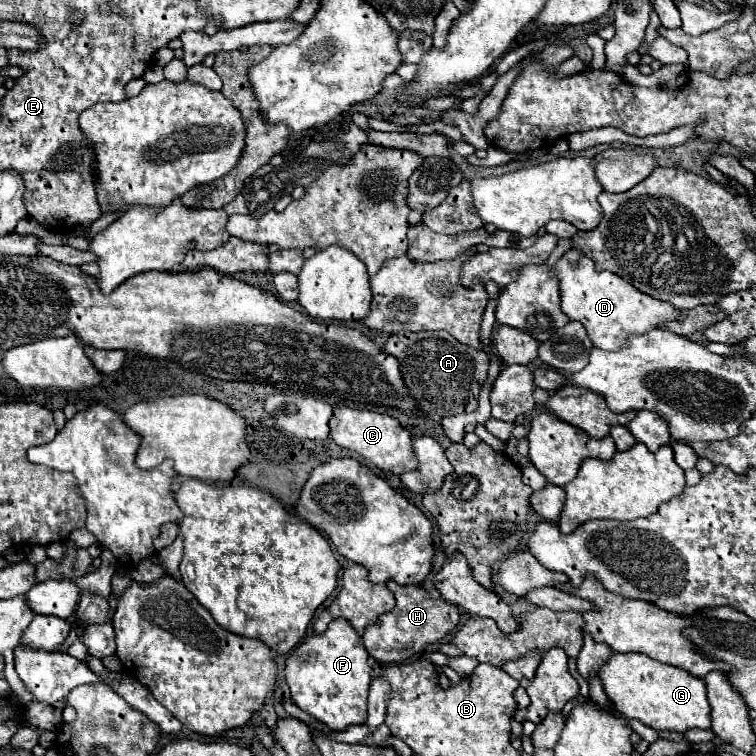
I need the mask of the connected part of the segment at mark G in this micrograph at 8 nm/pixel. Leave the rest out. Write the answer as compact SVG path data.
M612 653L600 665L598 677L614 709L628 719L642 721L656 731L666 729L682 733L694 727L710 729L710 705L706 701L704 679L680 667L654 661L640 653Z

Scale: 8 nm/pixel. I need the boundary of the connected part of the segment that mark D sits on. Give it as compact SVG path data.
M570 249L556 261L554 267L548 267L552 277L556 277L560 287L560 307L568 315L568 319L580 321L594 347L614 351L624 347L624 339L628 333L646 333L664 321L678 319L678 311L660 299L648 297L632 287L628 281L620 279L612 271L598 271L594 261L588 259L582 251Z

